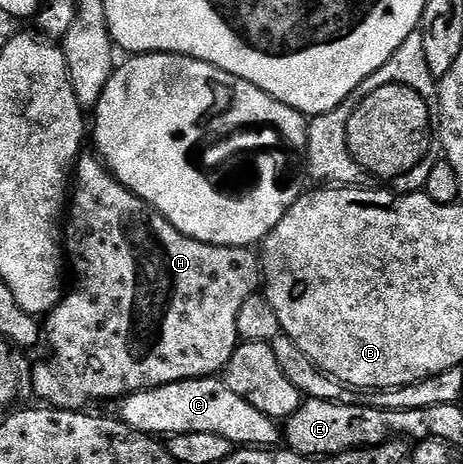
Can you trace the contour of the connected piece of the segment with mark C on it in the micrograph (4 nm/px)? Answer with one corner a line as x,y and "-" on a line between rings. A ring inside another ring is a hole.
217,377
193,378
192,380
180,380
172,384
157,386
151,390
141,390
135,394
121,399
117,417
127,422
132,428
151,436
169,436
171,434
187,434
188,432
212,432
224,436
224,440
234,443
238,448
274,448
283,441
284,434
279,423
269,418
260,408
252,408
244,396
236,396
232,388
228,388
225,382

